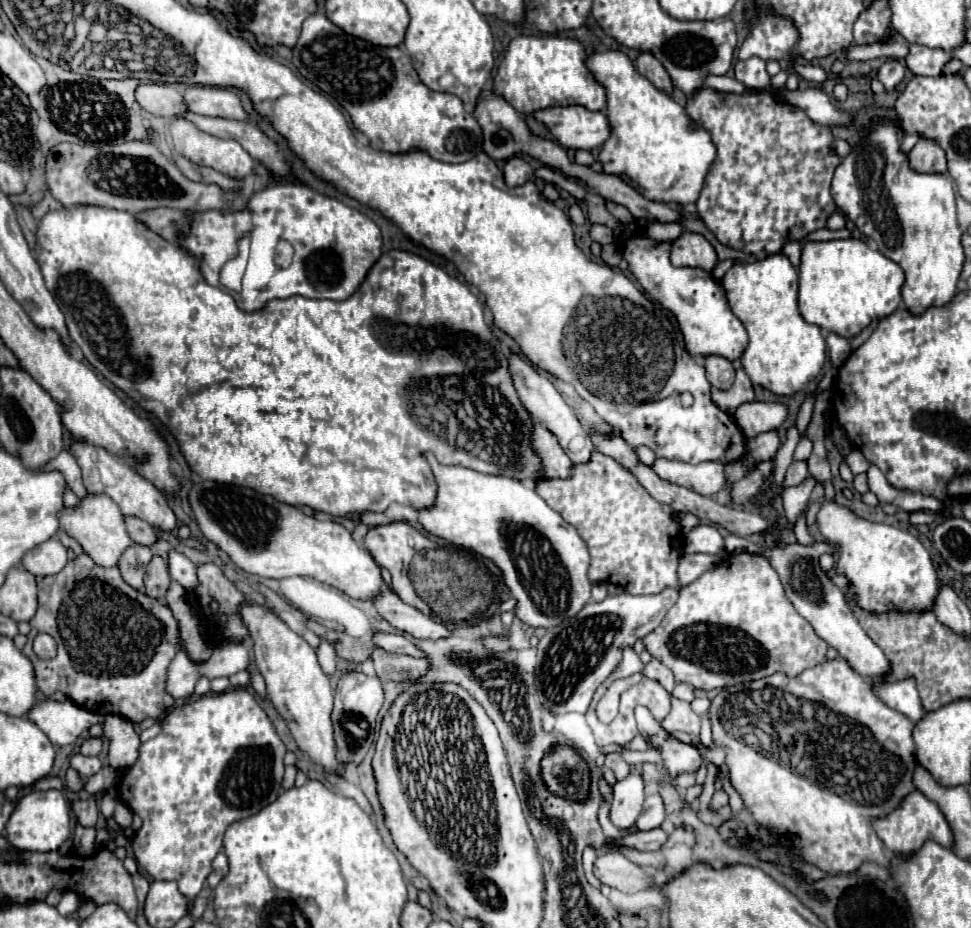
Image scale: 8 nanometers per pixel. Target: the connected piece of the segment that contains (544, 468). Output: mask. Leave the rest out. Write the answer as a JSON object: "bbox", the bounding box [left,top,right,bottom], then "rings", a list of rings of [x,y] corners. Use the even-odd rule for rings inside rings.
{"bbox":[530,421,572,477],"rings":[[[534,421],[530,443],[534,453],[540,457],[542,477],[568,477],[572,461],[560,447],[558,437],[540,421]]]}

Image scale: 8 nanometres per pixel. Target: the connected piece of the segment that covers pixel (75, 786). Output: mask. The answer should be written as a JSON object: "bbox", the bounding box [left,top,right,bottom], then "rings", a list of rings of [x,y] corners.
{"bbox":[66,769,84,791],"rings":[[[68,769],[68,771],[66,771],[66,787],[68,787],[70,791],[80,791],[82,785],[84,785],[82,777],[80,777],[74,769]]]}

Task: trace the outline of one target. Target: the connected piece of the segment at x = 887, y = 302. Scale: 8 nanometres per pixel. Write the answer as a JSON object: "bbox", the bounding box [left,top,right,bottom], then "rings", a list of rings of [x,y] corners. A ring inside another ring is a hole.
{"bbox":[798,239,904,337],"rings":[[[832,239],[832,241],[808,241],[802,247],[800,259],[800,291],[798,303],[802,317],[826,331],[834,331],[842,337],[856,337],[874,319],[892,315],[900,301],[900,289],[904,273],[900,265],[884,257],[880,251],[870,249],[862,239]]]}

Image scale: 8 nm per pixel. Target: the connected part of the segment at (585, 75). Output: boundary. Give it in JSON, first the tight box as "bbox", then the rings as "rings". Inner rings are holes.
{"bbox":[492,35,606,115],"rings":[[[520,35],[510,41],[492,91],[502,95],[522,115],[532,115],[532,111],[552,105],[582,105],[590,111],[602,111],[606,109],[606,93],[588,71],[586,57],[588,49],[576,39]]]}

